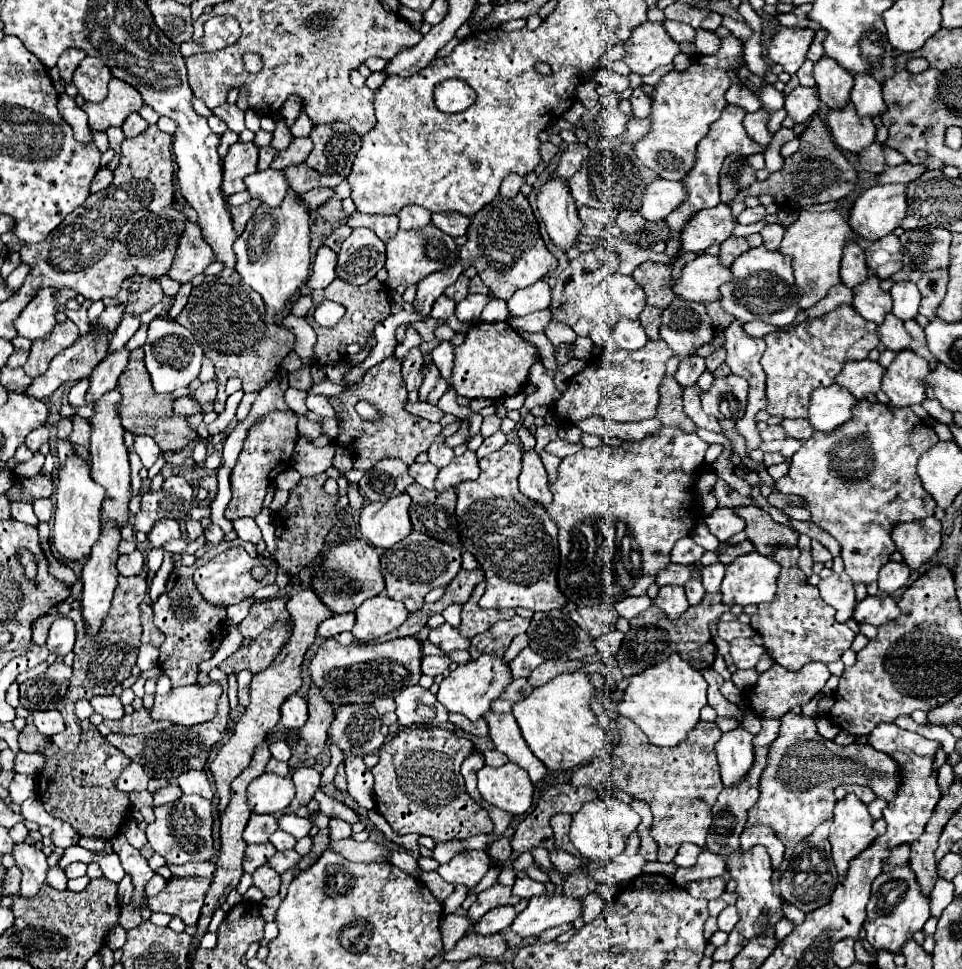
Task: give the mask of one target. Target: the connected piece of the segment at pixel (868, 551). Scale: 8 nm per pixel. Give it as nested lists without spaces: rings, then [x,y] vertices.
[[[860,400],[856,408],[852,420],[834,432],[816,432],[806,440],[790,460],[790,472],[774,486],[808,500],[812,522],[840,542],[846,574],[854,584],[870,584],[896,548],[890,536],[894,524],[934,516],[936,502],[922,488],[916,466],[938,436],[910,408],[892,410],[868,400]]]

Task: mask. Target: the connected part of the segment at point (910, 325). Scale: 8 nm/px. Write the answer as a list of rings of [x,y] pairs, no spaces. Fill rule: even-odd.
[[[908,320],[908,322],[904,322],[904,326],[906,326],[906,330],[908,330],[908,334],[912,336],[912,344],[910,344],[910,350],[912,352],[916,352],[918,356],[922,356],[922,358],[926,358],[928,360],[928,364],[930,364],[930,368],[936,368],[936,358],[930,354],[930,350],[928,350],[928,346],[926,346],[926,338],[924,338],[924,330],[916,324],[916,320]]]

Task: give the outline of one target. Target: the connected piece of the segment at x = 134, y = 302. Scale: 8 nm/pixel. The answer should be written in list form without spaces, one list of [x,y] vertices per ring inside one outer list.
[[[136,276],[134,280],[140,282],[140,288],[136,292],[130,290],[128,282],[124,282],[122,292],[116,298],[106,298],[104,306],[124,304],[124,314],[142,316],[142,312],[150,310],[154,304],[158,304],[164,298],[164,290],[158,282],[154,282],[150,278],[144,278],[144,276]]]

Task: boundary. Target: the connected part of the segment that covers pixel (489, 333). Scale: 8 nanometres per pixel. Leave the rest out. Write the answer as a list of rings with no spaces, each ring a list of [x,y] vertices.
[[[480,322],[474,324],[464,342],[454,350],[454,370],[452,386],[460,396],[466,398],[490,398],[504,400],[522,392],[528,382],[528,370],[534,362],[538,350],[530,346],[508,322]]]

